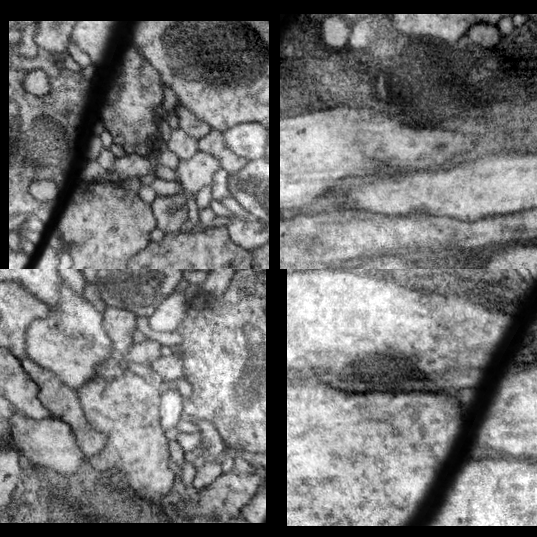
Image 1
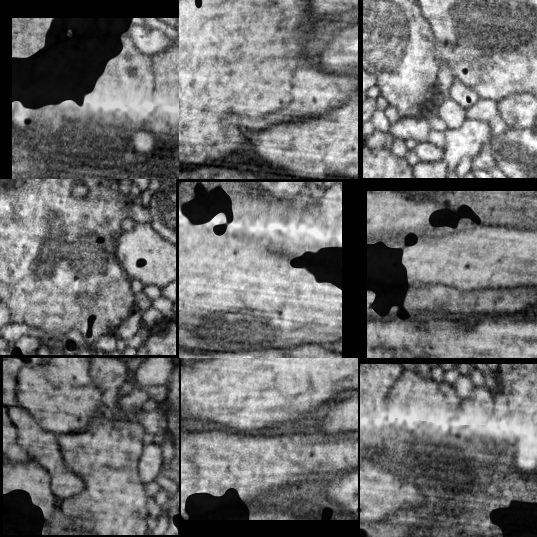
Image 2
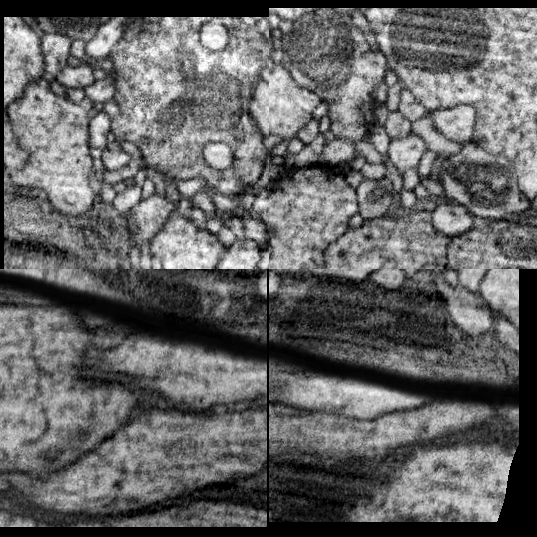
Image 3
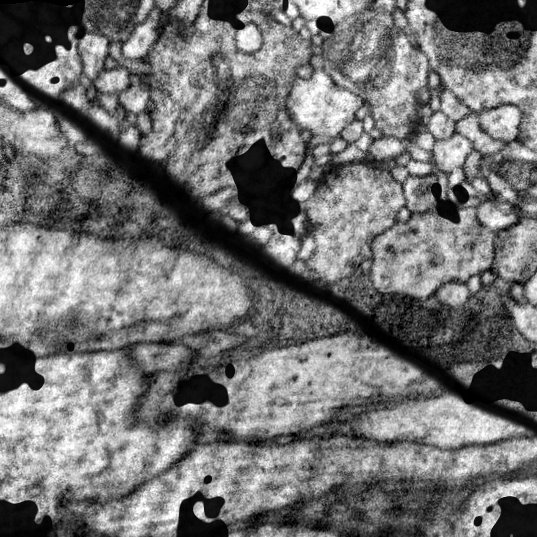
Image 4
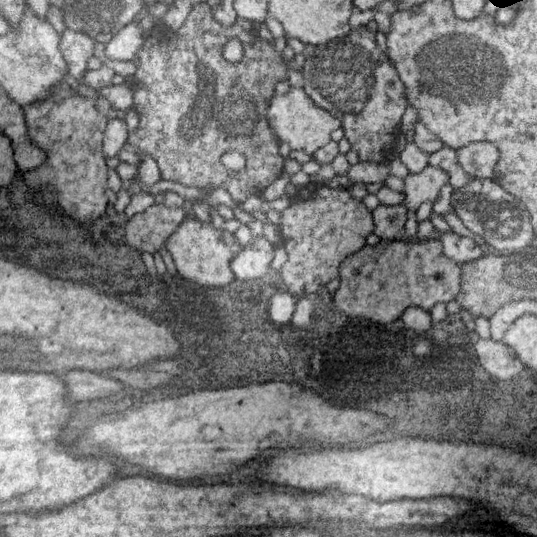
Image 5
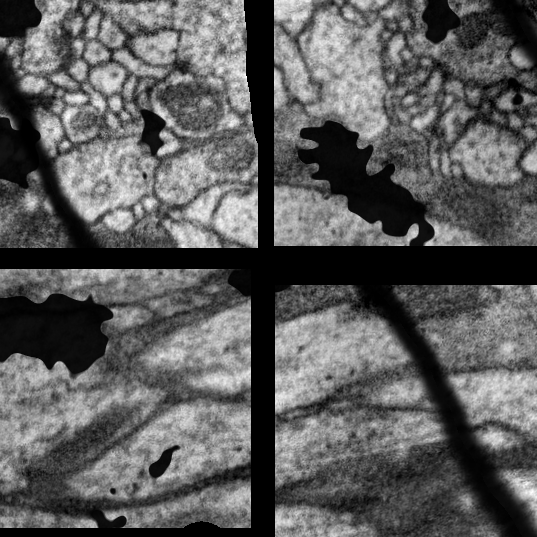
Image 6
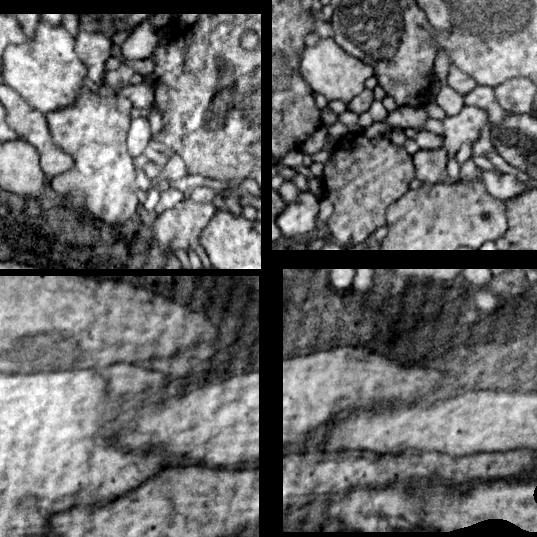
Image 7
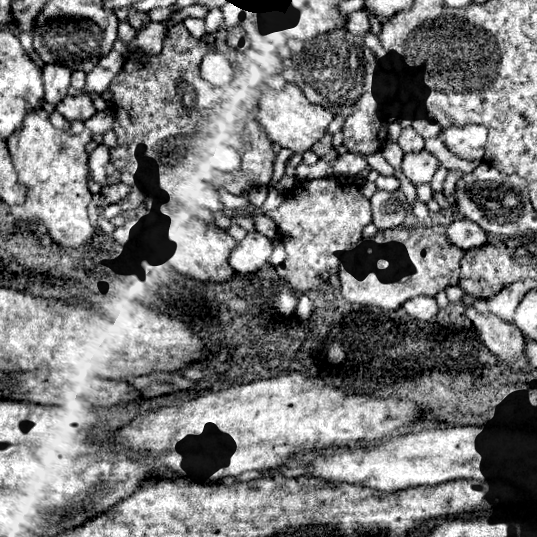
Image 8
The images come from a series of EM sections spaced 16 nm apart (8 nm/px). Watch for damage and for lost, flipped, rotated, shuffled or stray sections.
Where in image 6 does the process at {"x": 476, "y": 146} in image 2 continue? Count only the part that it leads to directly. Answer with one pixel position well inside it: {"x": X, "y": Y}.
{"x": 108, "y": 78}

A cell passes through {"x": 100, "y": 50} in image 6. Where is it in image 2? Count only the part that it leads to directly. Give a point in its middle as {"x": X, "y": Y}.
{"x": 449, "y": 111}

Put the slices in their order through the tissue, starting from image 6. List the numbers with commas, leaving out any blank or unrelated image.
6, 8, 3, 4, 1, 5, 7, 2

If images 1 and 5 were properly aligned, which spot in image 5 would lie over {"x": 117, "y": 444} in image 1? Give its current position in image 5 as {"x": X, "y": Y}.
{"x": 54, "y": 163}

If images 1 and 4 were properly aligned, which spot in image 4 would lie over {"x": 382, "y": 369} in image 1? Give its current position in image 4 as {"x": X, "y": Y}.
{"x": 63, "y": 332}

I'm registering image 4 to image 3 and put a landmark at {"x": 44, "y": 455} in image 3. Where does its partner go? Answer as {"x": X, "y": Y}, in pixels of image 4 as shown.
{"x": 108, "y": 485}

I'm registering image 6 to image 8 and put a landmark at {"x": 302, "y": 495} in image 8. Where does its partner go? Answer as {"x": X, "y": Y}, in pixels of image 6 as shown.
{"x": 349, "y": 428}

